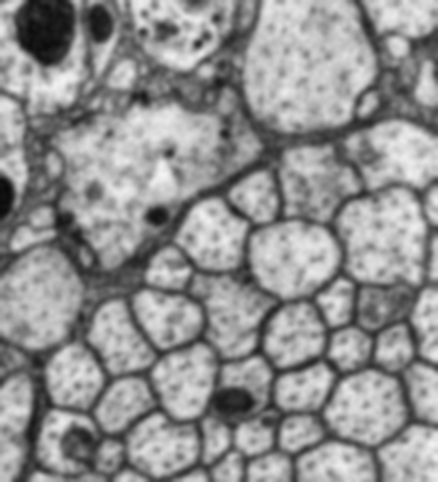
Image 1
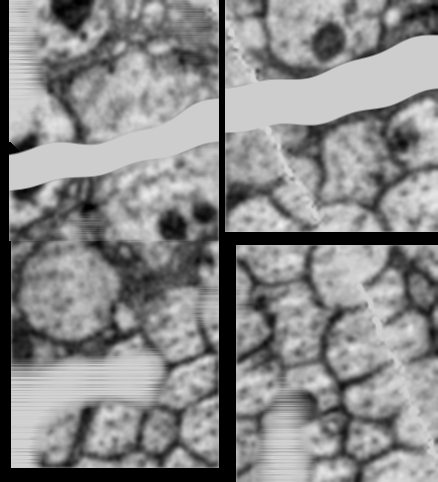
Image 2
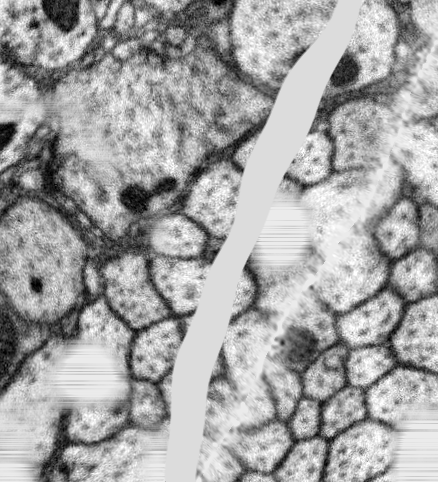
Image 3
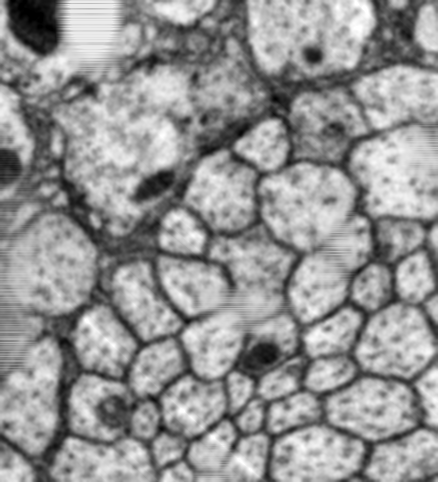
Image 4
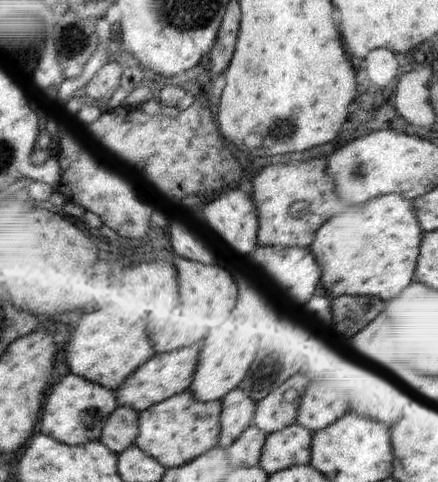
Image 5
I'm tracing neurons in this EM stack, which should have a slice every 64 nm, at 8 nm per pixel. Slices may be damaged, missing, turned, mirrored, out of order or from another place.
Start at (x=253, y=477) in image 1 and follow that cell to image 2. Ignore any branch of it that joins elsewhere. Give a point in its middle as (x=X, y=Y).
(x=342, y=476)

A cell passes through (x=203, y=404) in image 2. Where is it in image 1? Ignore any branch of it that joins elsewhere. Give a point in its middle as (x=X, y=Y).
(x=157, y=446)

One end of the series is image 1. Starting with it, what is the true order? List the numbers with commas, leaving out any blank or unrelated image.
1, 4, 5, 3, 2

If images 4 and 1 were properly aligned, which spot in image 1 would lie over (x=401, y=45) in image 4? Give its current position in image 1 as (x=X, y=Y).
(x=399, y=98)

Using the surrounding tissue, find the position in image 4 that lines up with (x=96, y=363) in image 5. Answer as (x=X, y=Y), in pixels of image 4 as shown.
(x=102, y=357)

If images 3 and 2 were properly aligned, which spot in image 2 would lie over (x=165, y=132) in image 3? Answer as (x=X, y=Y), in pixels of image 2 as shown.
(x=208, y=165)

